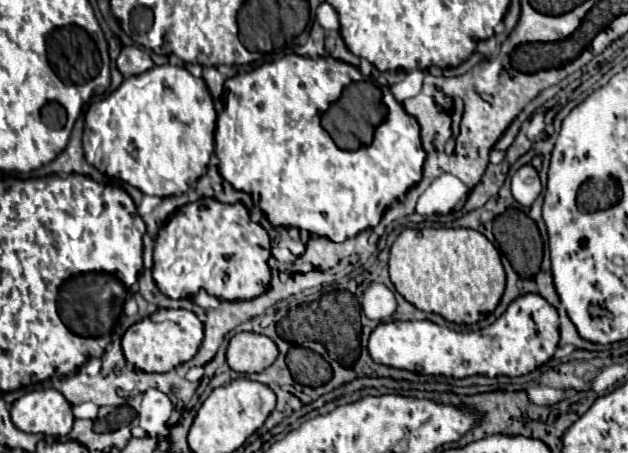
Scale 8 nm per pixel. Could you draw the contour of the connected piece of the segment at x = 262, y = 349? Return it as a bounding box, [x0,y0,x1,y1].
[228,333,278,373]

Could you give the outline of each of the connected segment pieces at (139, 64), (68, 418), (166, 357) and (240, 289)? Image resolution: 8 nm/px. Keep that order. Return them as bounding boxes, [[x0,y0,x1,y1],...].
[[116,45,154,77],[12,389,72,437],[122,309,204,373],[154,199,270,301]]

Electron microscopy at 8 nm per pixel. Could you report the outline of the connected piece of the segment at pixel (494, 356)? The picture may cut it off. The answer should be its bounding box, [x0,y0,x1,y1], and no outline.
[368,293,560,377]

